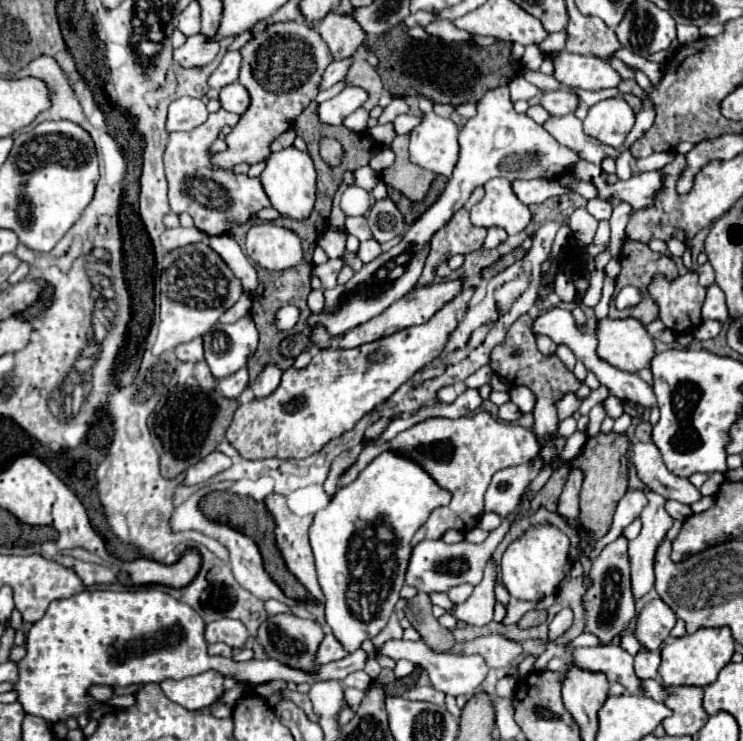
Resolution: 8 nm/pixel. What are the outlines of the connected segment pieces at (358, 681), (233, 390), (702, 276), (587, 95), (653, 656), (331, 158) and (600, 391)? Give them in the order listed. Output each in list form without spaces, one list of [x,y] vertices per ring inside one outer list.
[[[363,670],[351,672],[351,674],[343,680],[343,684],[345,684],[347,688],[357,688],[357,690],[365,690],[365,688],[369,686],[369,682],[371,682],[371,678],[369,678]]]
[[[241,368],[241,370],[237,370],[235,374],[221,378],[221,380],[219,380],[219,390],[223,392],[223,396],[237,400],[237,398],[241,396],[241,392],[247,388],[247,382],[249,382],[247,368]]]
[[[709,262],[701,264],[701,266],[697,268],[697,274],[699,274],[699,282],[701,282],[705,288],[709,288],[711,284],[715,284],[715,272],[713,272],[713,268],[711,268]]]
[[[611,88],[611,90],[599,90],[599,92],[587,92],[587,90],[573,90],[575,94],[577,94],[577,98],[579,98],[579,106],[593,106],[593,104],[597,104],[599,100],[603,100],[603,98],[607,98],[607,96],[617,96],[619,92],[617,92],[617,88]]]
[[[641,648],[635,654],[635,674],[637,674],[637,678],[657,678],[659,660],[661,660],[659,652]]]
[[[323,138],[319,142],[319,154],[323,156],[329,168],[335,168],[343,160],[343,146],[335,138]]]
[[[599,386],[595,392],[591,392],[583,402],[581,402],[581,406],[579,406],[579,412],[581,414],[587,414],[593,406],[597,406],[597,404],[601,404],[603,400],[607,398],[607,388],[603,388],[603,386]]]

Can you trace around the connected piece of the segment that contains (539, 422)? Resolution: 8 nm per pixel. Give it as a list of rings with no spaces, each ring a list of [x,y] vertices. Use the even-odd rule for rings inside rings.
[[[523,314],[507,332],[507,340],[499,346],[495,346],[493,354],[491,354],[491,368],[495,374],[503,376],[511,386],[529,386],[533,390],[533,394],[537,396],[537,406],[533,410],[535,414],[535,432],[537,436],[543,440],[541,444],[541,456],[545,460],[545,464],[549,464],[551,460],[555,460],[559,456],[559,452],[563,450],[563,444],[565,440],[555,440],[555,432],[557,432],[557,416],[555,416],[555,402],[559,400],[559,396],[571,392],[571,390],[577,390],[581,386],[581,382],[573,376],[573,372],[569,372],[563,362],[557,358],[557,356],[543,356],[539,350],[537,350],[537,344],[535,344],[535,336],[531,332],[531,322],[533,320],[527,320],[529,314]]]

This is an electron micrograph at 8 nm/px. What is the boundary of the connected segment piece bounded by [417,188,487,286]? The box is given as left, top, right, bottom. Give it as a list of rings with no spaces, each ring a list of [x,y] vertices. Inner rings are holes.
[[[475,188],[465,206],[453,214],[453,218],[433,234],[429,244],[429,256],[425,260],[423,274],[419,278],[419,286],[427,286],[435,278],[435,270],[441,262],[449,260],[455,254],[469,254],[481,248],[487,228],[477,228],[469,220],[469,210],[483,198],[483,188]]]

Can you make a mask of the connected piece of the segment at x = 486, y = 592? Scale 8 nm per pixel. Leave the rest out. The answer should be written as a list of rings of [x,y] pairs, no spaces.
[[[491,560],[487,564],[487,572],[485,572],[481,584],[475,586],[475,590],[467,602],[457,604],[451,610],[451,616],[465,620],[471,626],[489,624],[493,620],[493,606],[495,606],[495,594],[493,594],[495,580],[497,580],[497,570],[495,570],[495,562]]]

